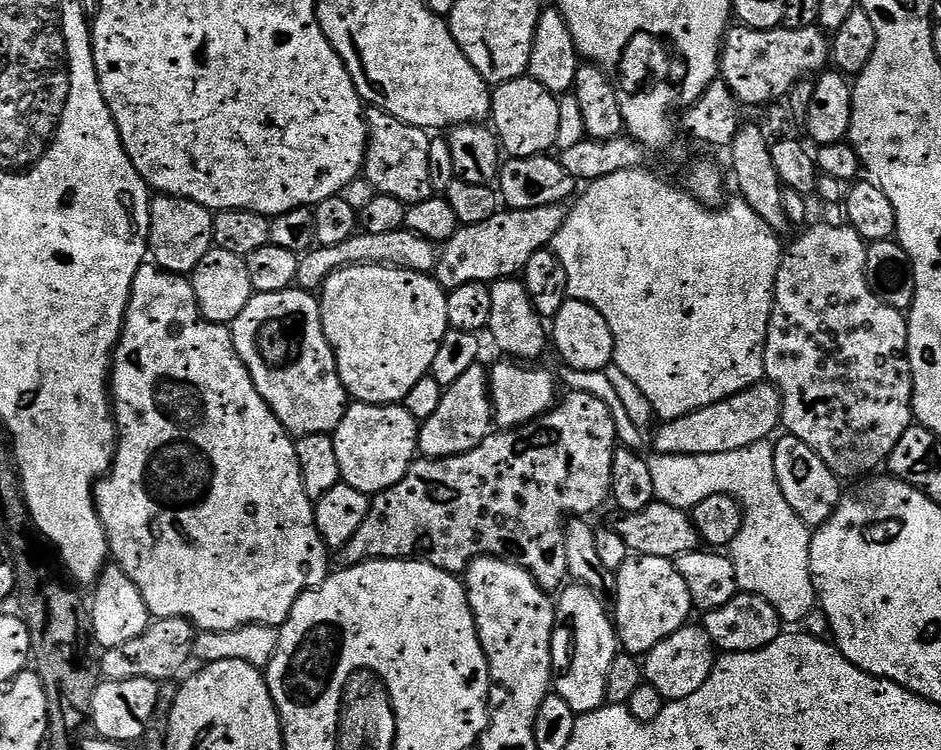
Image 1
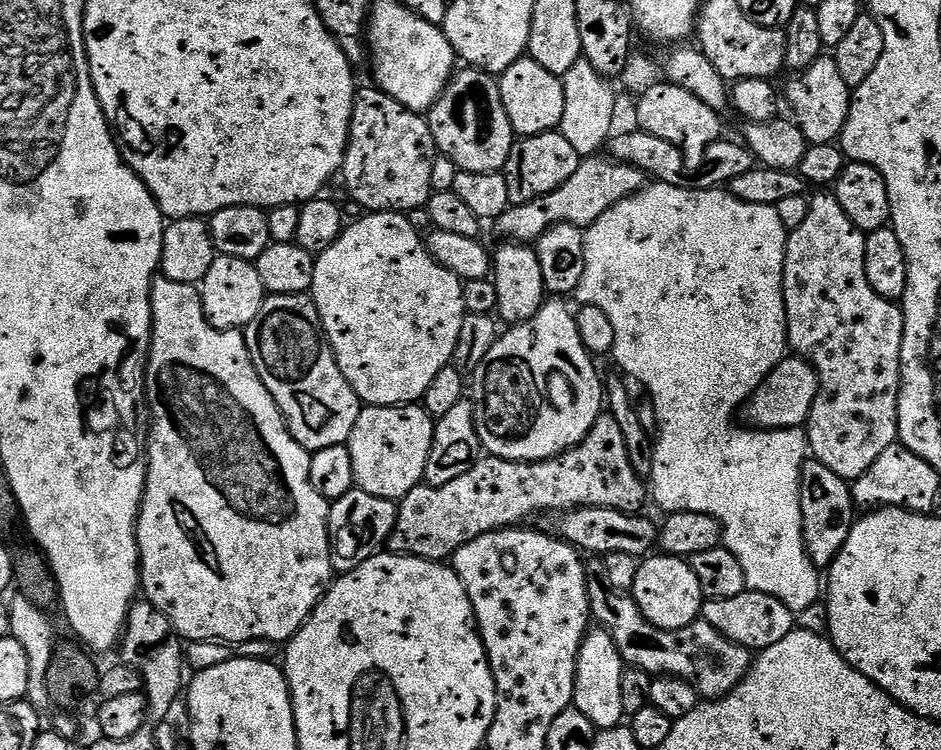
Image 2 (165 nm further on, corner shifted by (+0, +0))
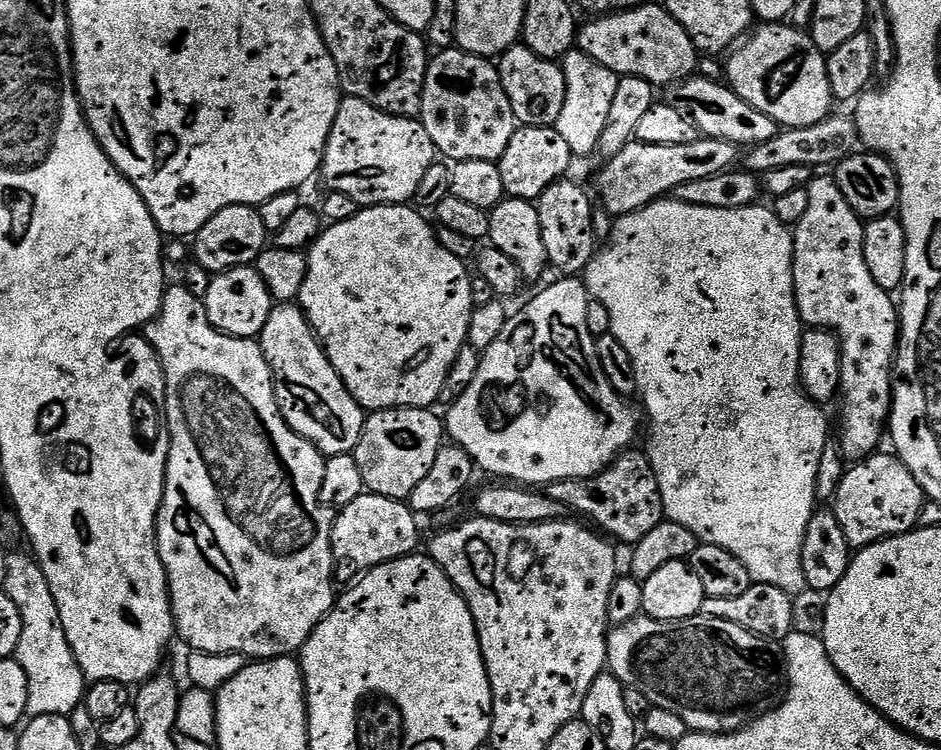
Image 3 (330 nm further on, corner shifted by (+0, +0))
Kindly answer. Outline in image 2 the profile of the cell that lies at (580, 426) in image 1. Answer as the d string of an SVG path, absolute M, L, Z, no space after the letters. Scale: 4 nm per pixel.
M601 414L576 448L553 460L503 460L485 455L462 478L435 488L421 484L399 501L396 524L388 537L387 551L423 560L447 561L466 542L487 532L514 528L531 516L574 508L618 508L639 513L646 500L646 484L630 466L626 438L611 414Z

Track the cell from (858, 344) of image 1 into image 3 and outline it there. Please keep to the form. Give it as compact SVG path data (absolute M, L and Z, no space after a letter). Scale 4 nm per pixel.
M816 174L809 182L807 189L810 194L810 203L802 222L794 226L794 235L792 237L792 269L794 270L794 294L796 295L796 305L800 315L801 325L808 328L827 328L829 332L834 332L840 340L840 349L842 350L842 378L840 379L839 395L844 396L844 413L840 416L840 440L838 447L849 461L859 462L865 460L867 456L873 455L880 444L880 439L885 439L886 429L888 427L888 415L892 413L892 374L896 362L896 346L900 343L900 314L898 304L895 299L878 282L874 282L874 277L866 267L866 254L864 253L864 224L858 213L852 209L850 202L842 195L842 190L838 190L838 182L831 175Z

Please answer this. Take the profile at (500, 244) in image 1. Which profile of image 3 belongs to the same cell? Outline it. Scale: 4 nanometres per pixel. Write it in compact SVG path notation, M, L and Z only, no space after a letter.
M709 136L697 138L694 142L682 142L682 146L629 142L611 160L603 161L604 169L596 176L595 195L598 197L599 207L614 218L645 208L646 205L675 193L682 182L694 182L698 178L710 178L710 174L727 172L737 163L736 152L737 145Z

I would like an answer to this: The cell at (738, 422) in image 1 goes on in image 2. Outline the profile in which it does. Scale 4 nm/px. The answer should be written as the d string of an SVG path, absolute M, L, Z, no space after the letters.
M795 354L785 355L778 366L764 379L762 386L754 390L742 409L747 423L753 429L773 432L787 428L804 428L810 418L810 410L814 410L814 398L818 398L820 383L818 374L809 360Z

